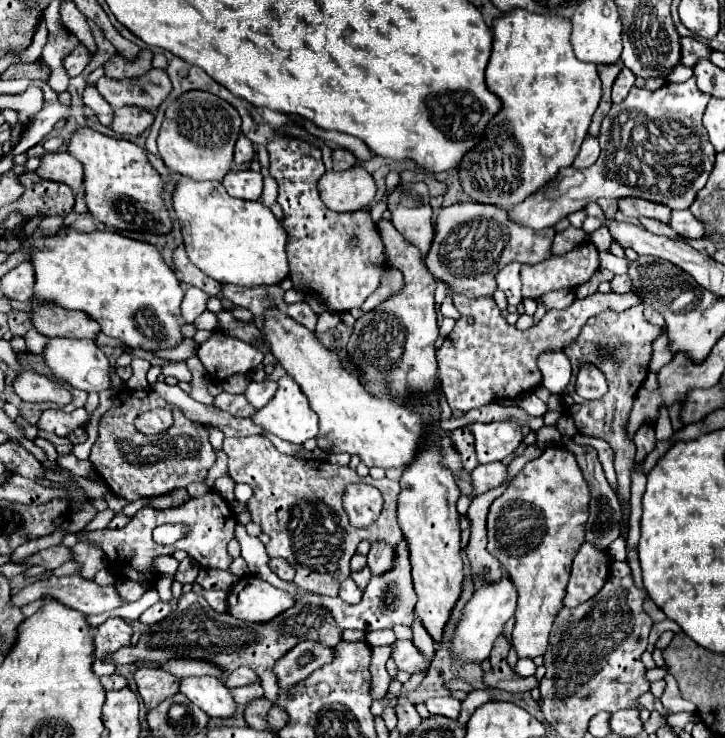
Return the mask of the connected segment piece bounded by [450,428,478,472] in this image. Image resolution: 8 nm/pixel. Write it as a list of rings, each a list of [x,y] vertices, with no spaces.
[[[458,428],[454,432],[450,432],[450,438],[454,442],[454,448],[458,450],[460,458],[462,458],[462,464],[468,472],[472,472],[476,466],[478,466],[478,460],[476,460],[476,454],[474,454],[474,436],[468,428]]]

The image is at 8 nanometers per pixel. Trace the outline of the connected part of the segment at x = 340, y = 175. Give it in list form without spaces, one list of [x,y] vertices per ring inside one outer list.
[[[358,164],[350,170],[328,170],[318,180],[322,202],[334,212],[354,212],[370,206],[376,194],[372,176]]]

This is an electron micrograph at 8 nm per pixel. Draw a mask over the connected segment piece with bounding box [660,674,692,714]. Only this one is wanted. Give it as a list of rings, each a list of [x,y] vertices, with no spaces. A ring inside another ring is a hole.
[[[666,674],[664,678],[666,682],[666,688],[664,688],[664,694],[662,694],[662,706],[666,708],[666,712],[674,714],[674,712],[682,712],[682,710],[692,710],[690,708],[690,702],[686,702],[680,692],[678,692],[678,684],[676,684],[676,678],[672,674]]]

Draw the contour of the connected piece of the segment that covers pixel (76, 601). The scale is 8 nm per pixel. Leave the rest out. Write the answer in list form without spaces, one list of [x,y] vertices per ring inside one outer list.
[[[54,574],[44,578],[44,580],[38,580],[34,584],[28,584],[26,588],[22,588],[18,594],[12,596],[12,604],[14,606],[24,606],[24,604],[28,604],[32,600],[40,600],[44,596],[52,596],[54,600],[58,600],[58,602],[74,608],[74,610],[80,610],[80,612],[84,612],[88,616],[90,614],[112,612],[112,610],[116,610],[116,608],[126,604],[126,600],[118,594],[118,590],[112,584],[110,586],[100,586],[94,580],[86,580],[86,578],[78,578],[78,576],[62,576],[62,578],[58,578]]]

